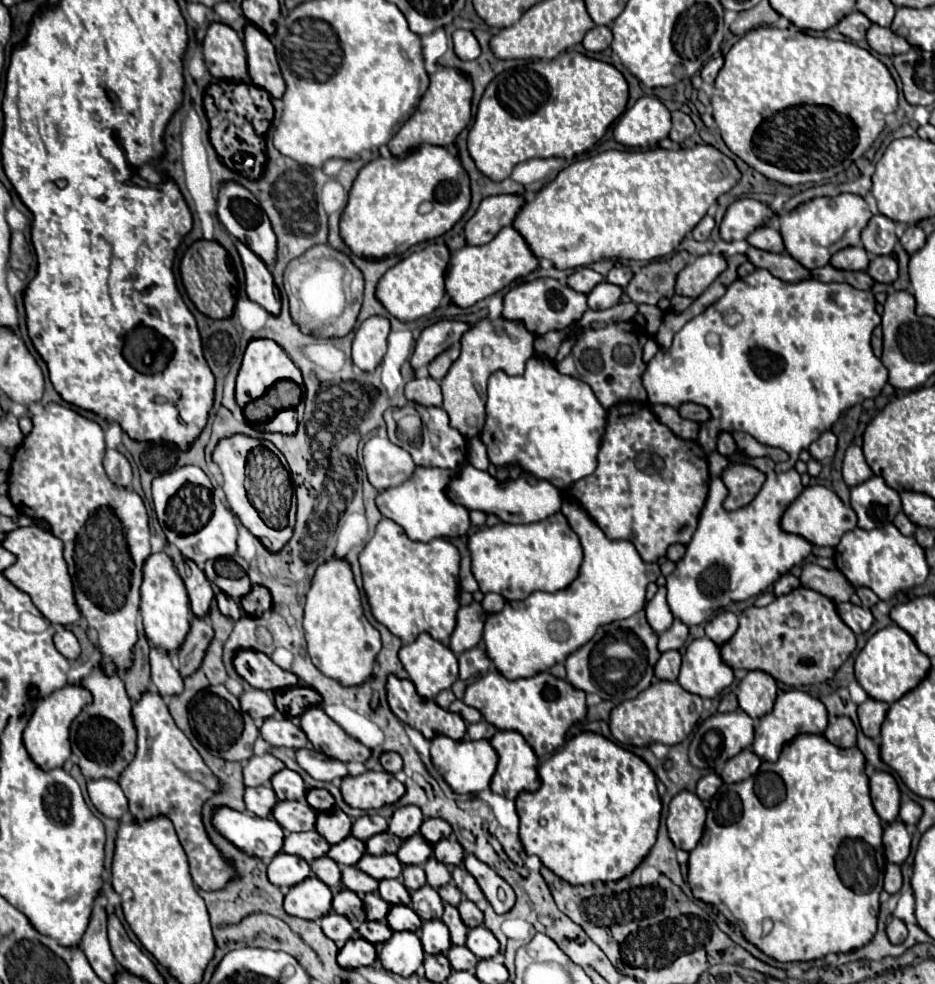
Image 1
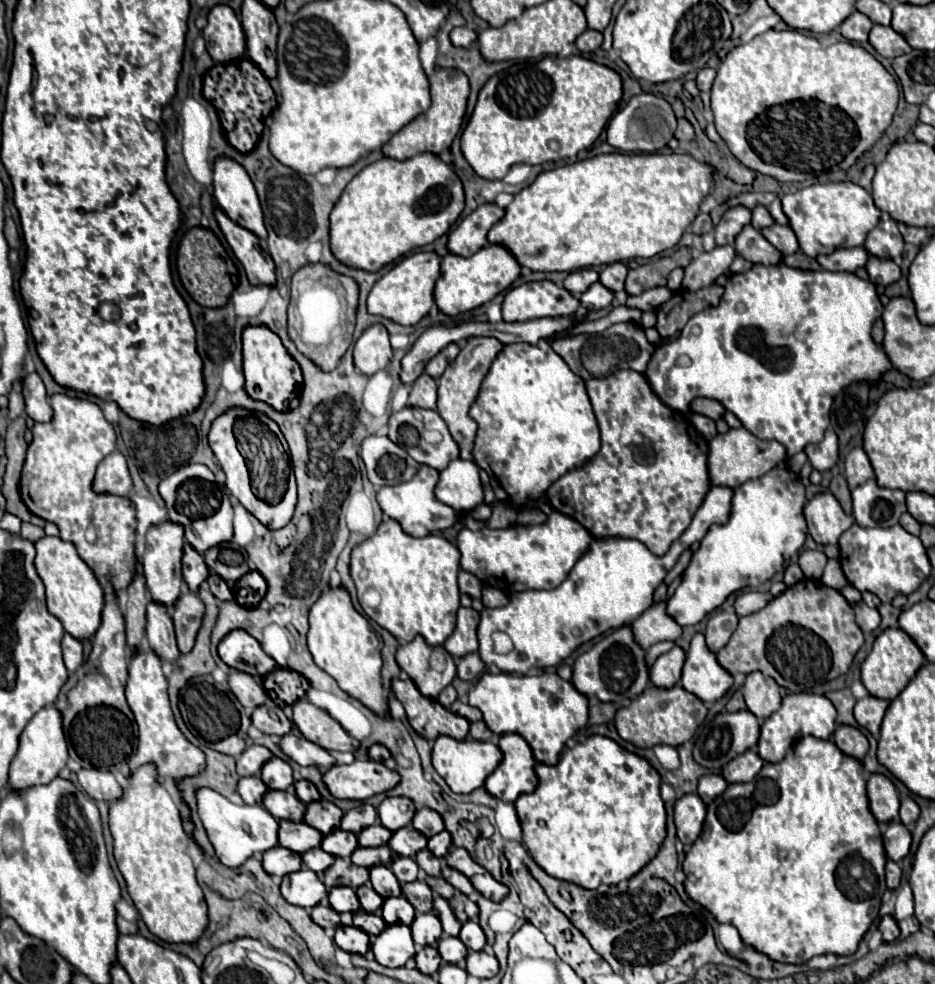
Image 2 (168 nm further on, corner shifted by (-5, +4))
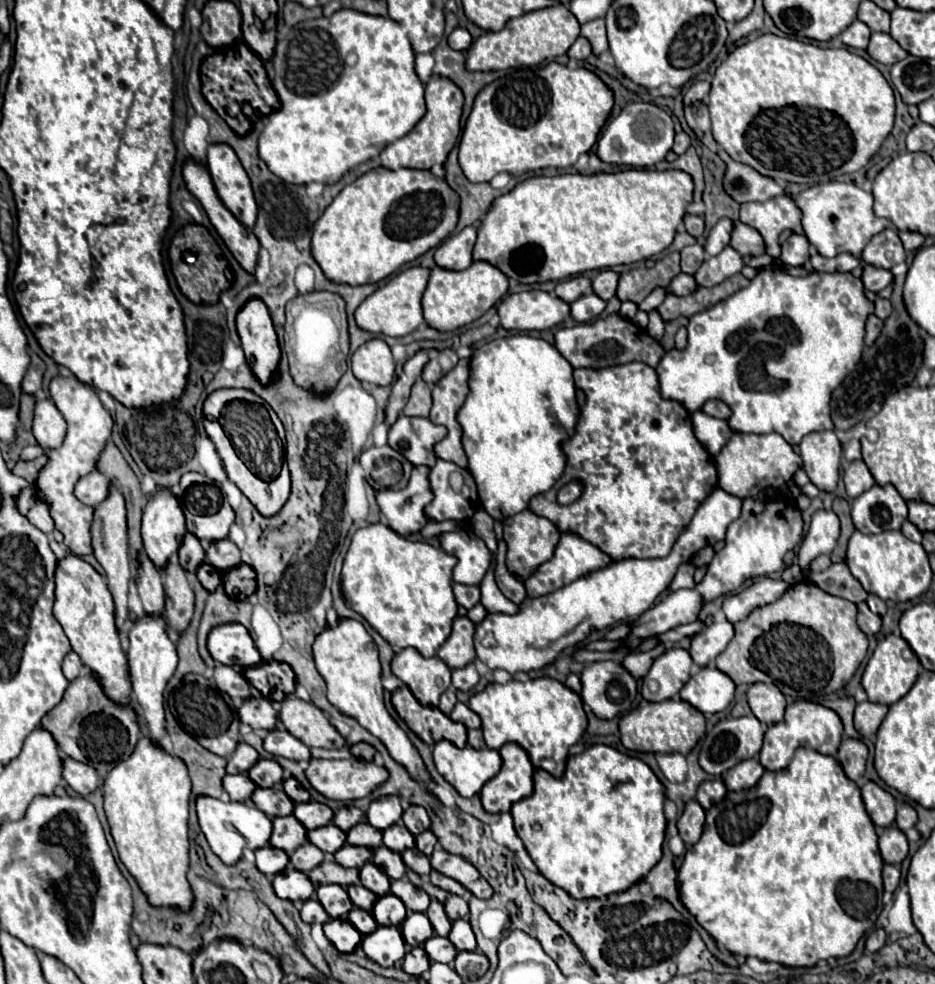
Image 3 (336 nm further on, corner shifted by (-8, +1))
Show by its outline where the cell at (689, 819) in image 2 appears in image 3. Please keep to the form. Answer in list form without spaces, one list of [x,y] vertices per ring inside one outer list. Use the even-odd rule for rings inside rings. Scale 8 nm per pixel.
[[[692,799],[686,803],[684,813],[678,819],[678,831],[686,847],[692,847],[696,839],[700,839],[702,825],[704,825],[704,809],[700,807],[700,803],[696,803],[696,799]]]

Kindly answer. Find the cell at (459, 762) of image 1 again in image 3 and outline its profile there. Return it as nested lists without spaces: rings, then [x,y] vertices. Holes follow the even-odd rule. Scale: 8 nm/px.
[[[438,741],[434,745],[434,763],[438,773],[462,795],[462,797],[472,797],[476,795],[482,785],[492,779],[500,767],[502,759],[500,753],[494,749],[480,749],[476,751],[474,747],[464,747],[458,749],[456,745],[448,741]]]

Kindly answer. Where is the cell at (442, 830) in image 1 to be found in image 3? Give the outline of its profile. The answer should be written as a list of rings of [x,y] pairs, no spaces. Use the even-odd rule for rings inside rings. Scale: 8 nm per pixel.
[[[410,805],[404,813],[402,813],[402,821],[406,825],[406,829],[412,833],[412,835],[418,835],[422,831],[428,831],[430,827],[430,819],[424,811],[424,807],[416,807],[416,805]]]

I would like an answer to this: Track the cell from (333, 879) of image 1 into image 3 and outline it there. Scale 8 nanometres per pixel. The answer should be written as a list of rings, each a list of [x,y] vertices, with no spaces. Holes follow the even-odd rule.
[[[306,841],[290,855],[290,865],[302,873],[308,873],[312,871],[312,867],[318,867],[322,859],[324,859],[324,853],[316,845]]]

